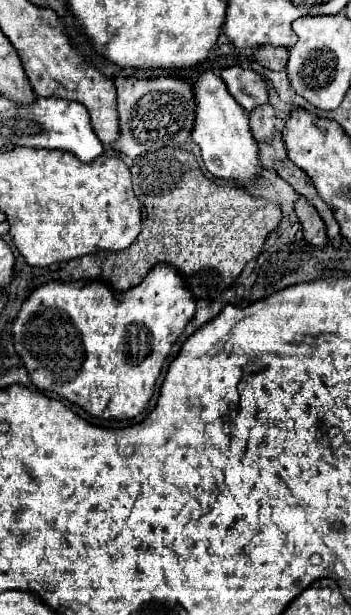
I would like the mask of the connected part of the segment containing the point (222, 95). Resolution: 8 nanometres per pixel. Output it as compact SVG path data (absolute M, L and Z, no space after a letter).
M211 87L211 109L199 109L199 99L195 99L195 123L191 129L191 139L201 147L203 163L213 177L229 181L255 181L261 175L257 141L249 131L245 109L231 97L227 87Z

